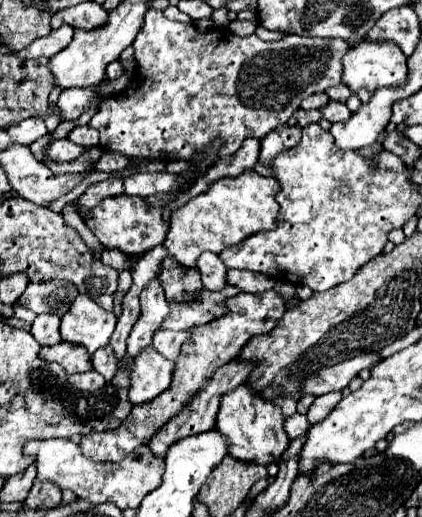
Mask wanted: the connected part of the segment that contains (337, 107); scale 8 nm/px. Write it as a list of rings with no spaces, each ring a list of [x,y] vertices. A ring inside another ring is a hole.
[[[329,102],[321,112],[323,112],[323,118],[327,118],[331,124],[345,122],[351,116],[349,108],[345,104],[341,104],[341,102]]]

